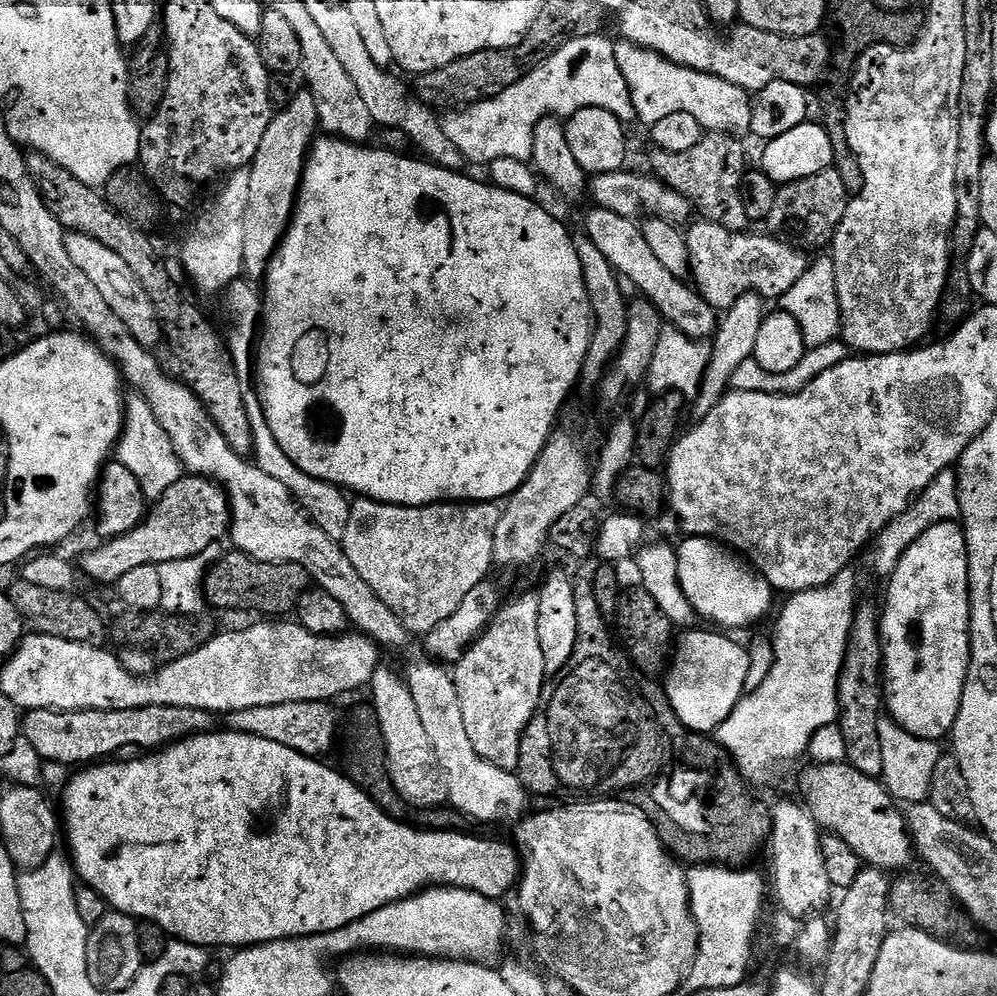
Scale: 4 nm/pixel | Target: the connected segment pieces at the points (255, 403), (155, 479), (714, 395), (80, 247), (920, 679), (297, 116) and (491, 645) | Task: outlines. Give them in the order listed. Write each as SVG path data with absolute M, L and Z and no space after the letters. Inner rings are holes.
M245 387L244 401L246 402L246 414L250 414L250 426L254 430L252 456L256 467L261 468L266 474L270 474L270 478L278 478L278 482L282 482L282 486L290 489L293 497L299 501L313 523L324 530L331 540L343 541L346 534L346 522L350 522L350 510L352 509L349 497L336 485L328 484L324 480L315 480L310 474L306 474L298 466L294 466L294 462L290 462L286 450L282 450L282 446L278 446L278 438L274 438L274 430L270 428L270 422L266 420L260 393L255 387Z
M139 398L132 399L127 401L124 409L124 431L121 432L118 441L118 460L119 463L126 466L126 470L130 470L130 474L134 474L134 478L138 478L145 497L158 498L162 494L166 494L166 490L170 490L170 486L174 486L174 482L180 480L182 465L174 446L170 442L170 438L166 434L166 430L162 430L162 426L158 424L158 418L154 418L148 403Z
M747 292L736 299L734 306L727 308L719 317L718 327L710 344L708 369L694 400L697 417L705 416L729 391L734 370L738 370L738 366L742 366L744 360L753 359L752 351L758 342L758 330L762 328L766 315L764 307L766 301L763 296L759 296L756 292Z
M73 232L67 237L66 248L70 250L70 258L74 258L78 270L82 270L82 274L86 274L90 282L94 282L102 298L106 298L106 303L114 309L114 314L118 314L118 318L126 322L130 334L138 338L143 348L155 349L155 344L162 340L162 325L154 310L154 302L150 302L146 290L142 290L138 278L134 278L134 273L130 271L130 266L126 266L126 262L122 262L122 258L114 254L114 250L102 246L102 242L94 242L94 238L81 232Z
M950 520L930 526L902 554L887 584L888 597L884 604L882 600L880 618L887 711L910 734L943 741L956 725L972 657L972 599L968 593L968 543L963 527Z
M297 91L296 97L273 115L266 135L262 138L262 146L258 146L258 154L247 169L250 202L246 202L244 211L242 254L244 255L244 272L249 277L260 278L265 275L268 261L272 259L286 231L286 225L294 211L300 180L304 177L304 163L308 161L308 153L318 136L319 123L318 106L314 102L311 92Z
M532 591L514 597L509 604L501 603L496 619L454 664L466 735L482 759L507 772L519 769L522 734L546 692L542 646L538 642L539 601L539 595Z

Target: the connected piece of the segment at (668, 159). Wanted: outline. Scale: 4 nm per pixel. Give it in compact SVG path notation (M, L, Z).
M708 132L691 150L682 150L682 154L667 152L658 147L651 149L648 160L652 163L651 175L661 180L667 188L674 189L687 198L689 205L701 212L709 224L726 226L731 232L747 232L750 221L742 207L742 178L746 171L744 148L735 135L726 132Z

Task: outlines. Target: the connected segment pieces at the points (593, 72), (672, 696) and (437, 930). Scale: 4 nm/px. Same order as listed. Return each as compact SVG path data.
M604 34L567 40L544 64L497 97L469 104L459 111L449 111L449 116L442 120L443 130L457 150L471 162L466 168L467 176L474 182L487 184L488 165L492 161L498 158L531 161L534 130L543 116L567 118L583 108L610 110L625 122L636 120L632 95L618 66L616 44L608 41Z
M720 630L712 631L716 632L688 632L681 640L679 637L674 648L674 655L670 660L670 667L666 672L666 677L668 676L668 704L672 707L673 714L688 727L685 729L692 734L715 733L717 726L726 722L726 718L749 687L748 671L752 668L752 660L748 657L747 650L742 645L735 644L728 637L731 635Z
M429 886L405 900L394 901L390 906L392 921L384 920L383 911L372 912L366 917L368 944L372 947L369 949L383 949L380 947L384 940L392 936L392 944L396 947L393 949L400 954L470 960L473 964L496 962L501 959L500 951L504 948L504 912L500 906L497 901L465 888Z

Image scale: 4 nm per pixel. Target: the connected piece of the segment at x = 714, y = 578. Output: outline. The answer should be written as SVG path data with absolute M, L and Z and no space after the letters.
M688 536L685 539L684 545L679 545L676 557L678 558L678 580L682 586L682 592L686 594L686 598L690 602L693 611L700 617L706 616L708 619L713 620L713 625L719 626L724 630L732 630L728 628L748 628L751 624L756 624L768 611L772 608L772 596L774 597L774 589L771 582L768 581L766 577L760 572L757 572L755 568L752 567L751 563L743 555L737 554L733 549L725 546L721 541L713 540L707 536Z

